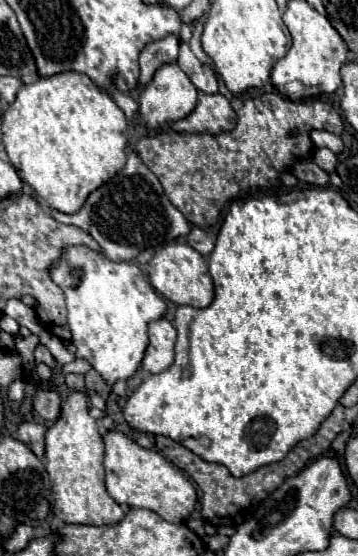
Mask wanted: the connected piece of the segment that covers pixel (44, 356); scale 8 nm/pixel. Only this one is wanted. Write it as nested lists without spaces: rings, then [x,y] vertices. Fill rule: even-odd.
[[[37,346],[35,350],[35,362],[41,362],[41,364],[47,364],[53,372],[55,372],[55,366],[57,366],[57,360],[51,356],[51,352],[45,348],[45,346]]]

